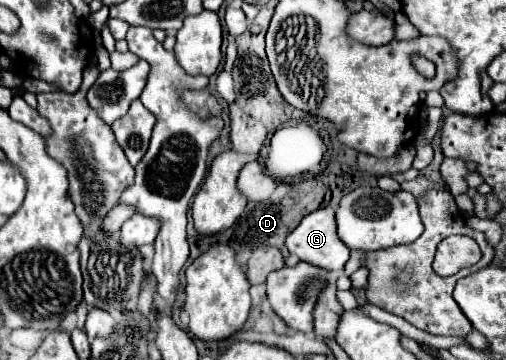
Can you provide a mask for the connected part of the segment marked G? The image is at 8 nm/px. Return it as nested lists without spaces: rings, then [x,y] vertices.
[[[331,206],[307,214],[287,236],[287,250],[303,262],[337,272],[349,260],[349,248],[337,236],[335,210]]]

